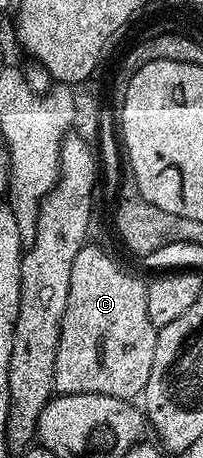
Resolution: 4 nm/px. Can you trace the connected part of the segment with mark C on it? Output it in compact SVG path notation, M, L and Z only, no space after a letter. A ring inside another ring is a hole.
M86 246L79 250L79 254L75 254L75 262L71 262L71 291L67 294L67 310L63 314L63 322L61 323L61 333L59 334L59 346L55 354L55 378L53 379L54 389L60 395L67 394L111 394L115 398L123 398L124 400L133 400L140 397L144 393L147 386L147 378L151 378L151 362L155 362L155 342L157 341L158 329L151 322L151 318L147 318L147 294L145 289L146 281L143 279L136 280L129 272L124 272L107 253L101 248L92 248ZM145 339L145 349L142 352L121 352L117 356L117 352L113 349L113 344L125 344L128 340Z

